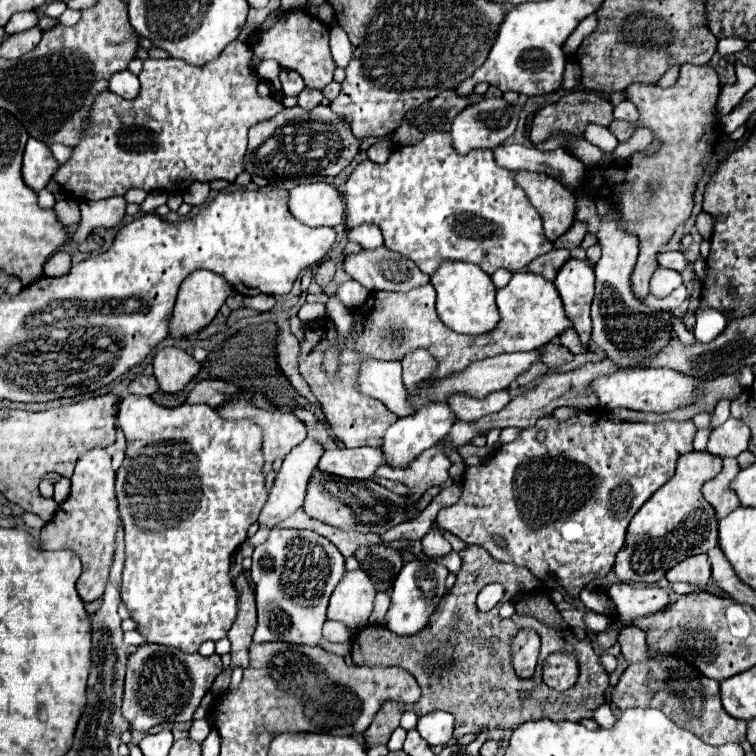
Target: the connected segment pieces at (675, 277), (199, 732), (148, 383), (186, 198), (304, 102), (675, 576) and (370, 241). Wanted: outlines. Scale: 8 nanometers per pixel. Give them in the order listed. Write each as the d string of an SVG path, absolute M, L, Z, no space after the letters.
M657 268L653 278L651 278L651 292L655 296L667 296L667 294L671 294L681 284L683 284L683 280L681 280L679 272Z
M193 720L191 728L189 728L189 738L197 740L201 744L209 736L209 732L211 732L211 726L207 724L207 720Z
M139 376L131 382L129 390L131 390L131 394L137 394L137 396L153 396L159 390L159 384L153 376L151 378L149 376Z
M194 182L183 194L183 201L191 206L205 203L210 193L209 183Z
M305 88L301 94L299 94L299 106L303 110L311 110L315 106L319 106L323 100L323 94L319 90L313 90L313 88Z
M707 554L691 556L667 572L669 582L689 582L689 584L705 586L709 578L711 578L711 564L707 560Z
M359 224L357 228L349 230L349 240L359 242L361 248L379 248L379 246L383 246L381 228L373 226L373 224Z

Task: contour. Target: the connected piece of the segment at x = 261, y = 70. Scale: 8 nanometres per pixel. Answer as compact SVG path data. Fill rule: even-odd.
M261 60L261 62L257 62L255 72L257 72L257 76L259 76L261 80L271 82L273 78L277 78L277 76L279 76L281 66L279 66L275 60Z

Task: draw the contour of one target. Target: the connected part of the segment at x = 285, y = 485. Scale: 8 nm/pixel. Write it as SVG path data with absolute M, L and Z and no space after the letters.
M305 438L297 448L293 448L285 460L283 460L283 466L273 482L273 488L271 488L271 494L269 494L269 500L267 504L263 506L261 514L259 514L259 526L267 526L267 528L273 528L277 526L281 520L285 520L287 516L291 516L295 510L301 508L301 500L305 498L305 488L307 488L307 482L309 482L309 476L313 472L313 468L317 468L317 462L323 454L323 446L313 440L313 438Z

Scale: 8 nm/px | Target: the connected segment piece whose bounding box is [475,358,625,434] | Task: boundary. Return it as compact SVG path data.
M603 358L601 362L589 362L589 364L583 364L583 366L575 368L575 370L571 370L571 372L565 372L565 374L553 372L549 376L543 376L539 384L535 384L533 388L529 388L529 390L521 392L519 396L515 396L501 412L489 414L489 416L477 420L475 428L479 432L483 432L483 434L487 434L493 428L499 428L499 430L503 430L503 428L529 428L529 426L533 426L537 422L537 418L541 418L541 416L545 416L545 414L549 414L549 412L553 412L555 408L561 408L561 406L573 406L573 408L579 408L579 410L591 410L591 408L595 408L597 396L595 396L595 392L591 390L589 384L593 384L595 378L611 376L611 374L615 374L619 370L625 370L625 368L617 366L609 358Z

